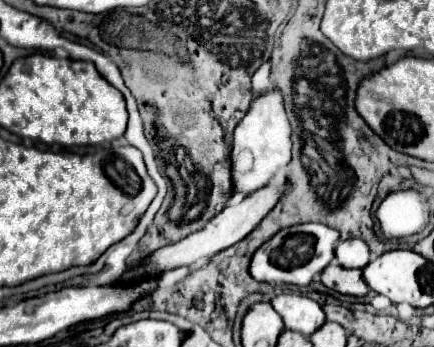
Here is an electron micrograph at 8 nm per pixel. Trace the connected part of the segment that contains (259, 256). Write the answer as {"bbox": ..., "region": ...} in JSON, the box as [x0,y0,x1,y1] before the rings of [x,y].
{"bbox":[249,222,339,286],"region":[[[317,222],[295,224],[291,228],[283,228],[255,250],[249,272],[259,282],[307,286],[313,282],[313,276],[321,274],[323,268],[333,260],[333,256],[335,256],[333,244],[337,238],[339,238],[337,230],[333,230],[325,224],[317,224]]]}

